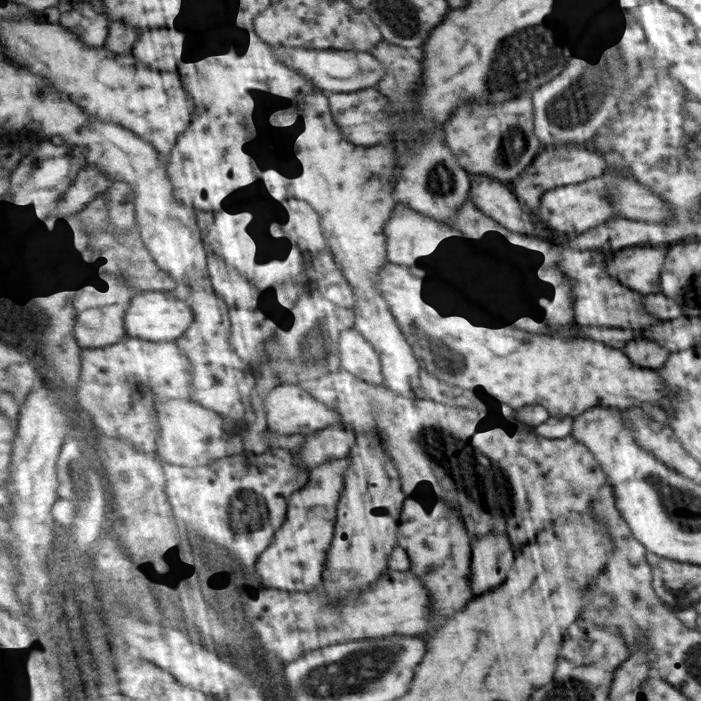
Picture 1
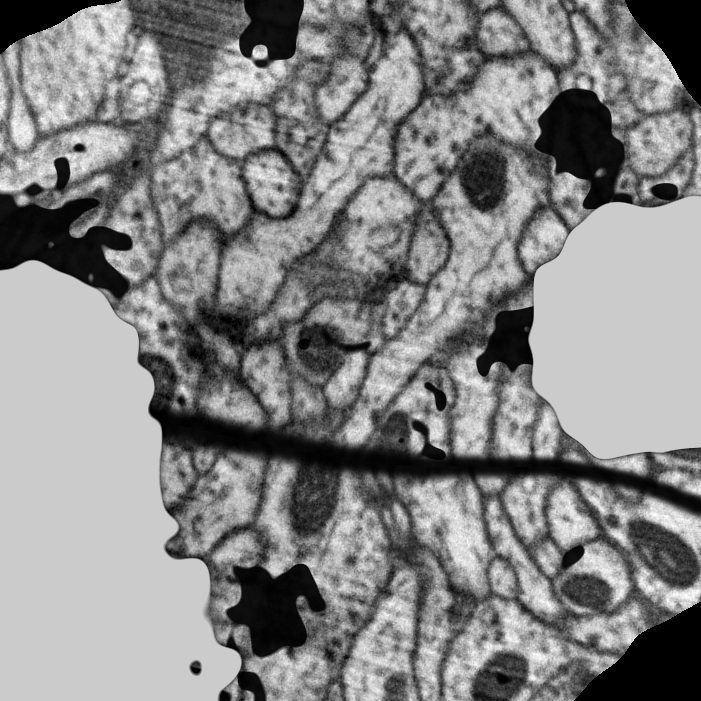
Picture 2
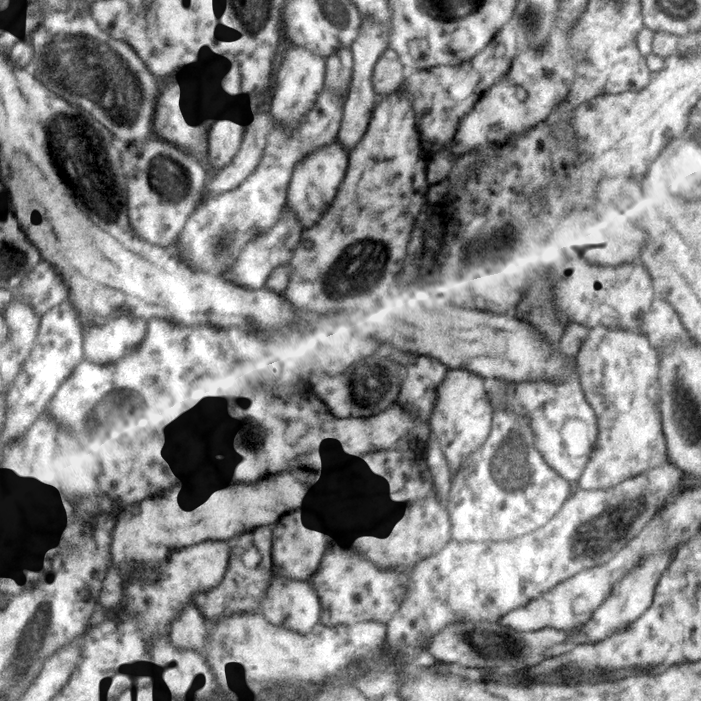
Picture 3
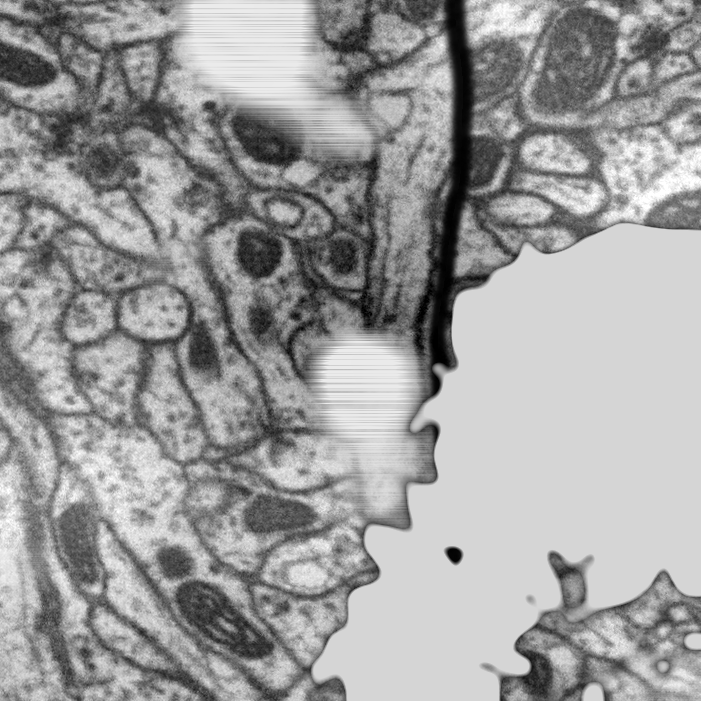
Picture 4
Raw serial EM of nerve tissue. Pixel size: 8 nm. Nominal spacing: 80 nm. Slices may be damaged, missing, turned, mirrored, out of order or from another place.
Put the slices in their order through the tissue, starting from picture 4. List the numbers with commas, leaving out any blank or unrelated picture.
4, 3, 2, 1

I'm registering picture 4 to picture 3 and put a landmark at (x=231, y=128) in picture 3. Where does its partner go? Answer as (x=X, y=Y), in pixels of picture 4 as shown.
(x=542, y=213)

